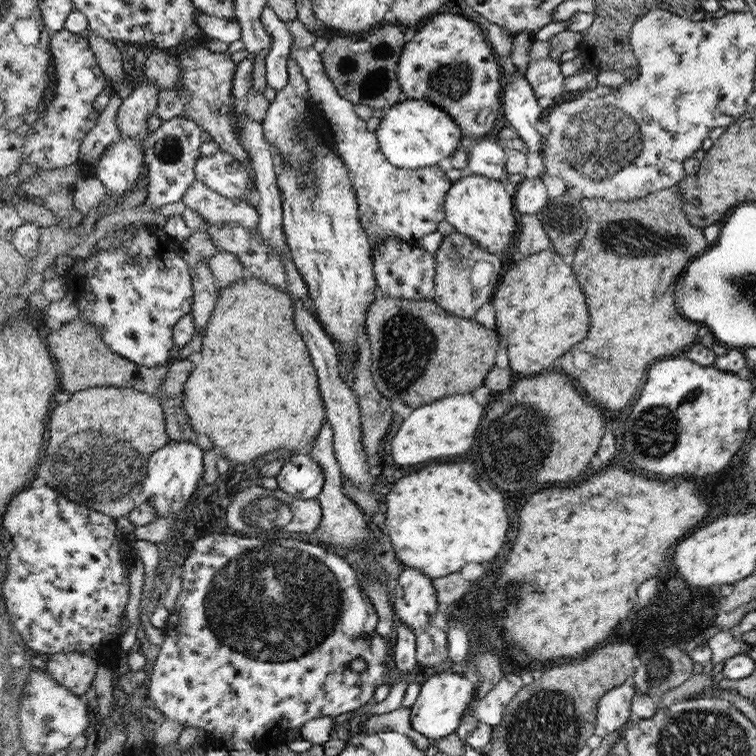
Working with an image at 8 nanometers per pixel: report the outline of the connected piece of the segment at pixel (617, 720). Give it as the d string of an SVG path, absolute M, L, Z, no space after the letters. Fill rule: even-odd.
M632 682L621 684L606 692L600 700L599 720L595 734L604 738L634 718L632 699L636 693L637 690Z

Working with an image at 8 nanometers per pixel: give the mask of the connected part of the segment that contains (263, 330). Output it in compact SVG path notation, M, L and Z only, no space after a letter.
M253 276L249 280L242 279L239 282L231 284L225 290L218 301L218 308L214 312L210 328L207 328L208 334L205 334L206 346L204 346L204 362L192 373L188 384L185 386L183 397L185 399L185 408L190 413L193 420L193 427L197 432L207 434L212 440L215 440L215 446L218 451L228 457L228 460L246 464L251 460L265 461L278 452L287 451L289 455L306 451L310 453L314 440L319 436L319 431L326 421L326 406L319 391L318 373L315 371L314 362L311 360L310 350L306 350L306 344L302 342L300 334L294 328L294 310L292 308L292 296L288 292L280 292L271 284L266 284L263 280Z

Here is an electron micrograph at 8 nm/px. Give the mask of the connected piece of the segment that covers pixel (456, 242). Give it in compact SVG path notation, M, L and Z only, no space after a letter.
M464 233L443 236L436 255L436 294L432 300L456 317L475 318L478 308L492 296L494 282L502 274L500 254L488 252Z

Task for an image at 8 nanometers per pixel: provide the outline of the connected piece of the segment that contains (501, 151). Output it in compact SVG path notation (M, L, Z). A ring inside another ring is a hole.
M483 138L472 149L467 150L468 168L472 175L490 177L492 180L507 182L506 165L507 150L498 145L492 138Z

